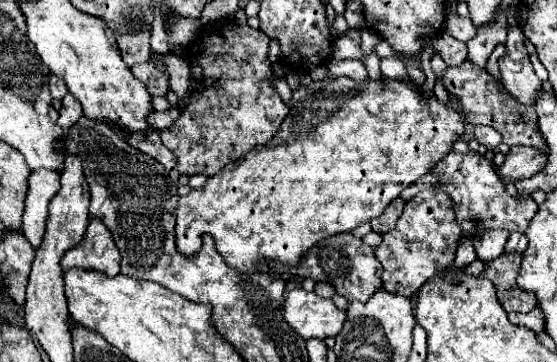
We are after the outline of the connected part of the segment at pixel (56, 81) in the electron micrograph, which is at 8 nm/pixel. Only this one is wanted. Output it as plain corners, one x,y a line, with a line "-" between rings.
50,76
50,92
52,92
52,98
62,100
68,94
64,80
60,80
58,76

